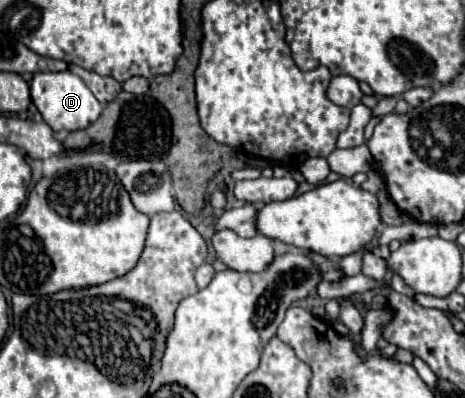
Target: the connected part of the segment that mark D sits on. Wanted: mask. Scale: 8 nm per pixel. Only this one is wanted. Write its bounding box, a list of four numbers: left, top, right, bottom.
[30,71,102,131]

